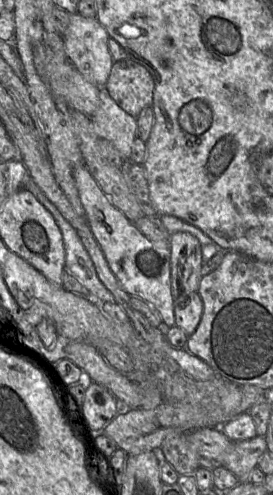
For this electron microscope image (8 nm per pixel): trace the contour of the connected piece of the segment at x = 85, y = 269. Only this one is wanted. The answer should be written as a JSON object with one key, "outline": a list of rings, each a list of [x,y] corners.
{"outline":[[[29,176],[27,178],[26,188],[52,214],[62,233],[65,249],[65,271],[68,271],[77,278],[96,302],[114,302],[113,295],[100,281],[94,264],[76,230],[49,201],[43,191],[30,180]]]}

